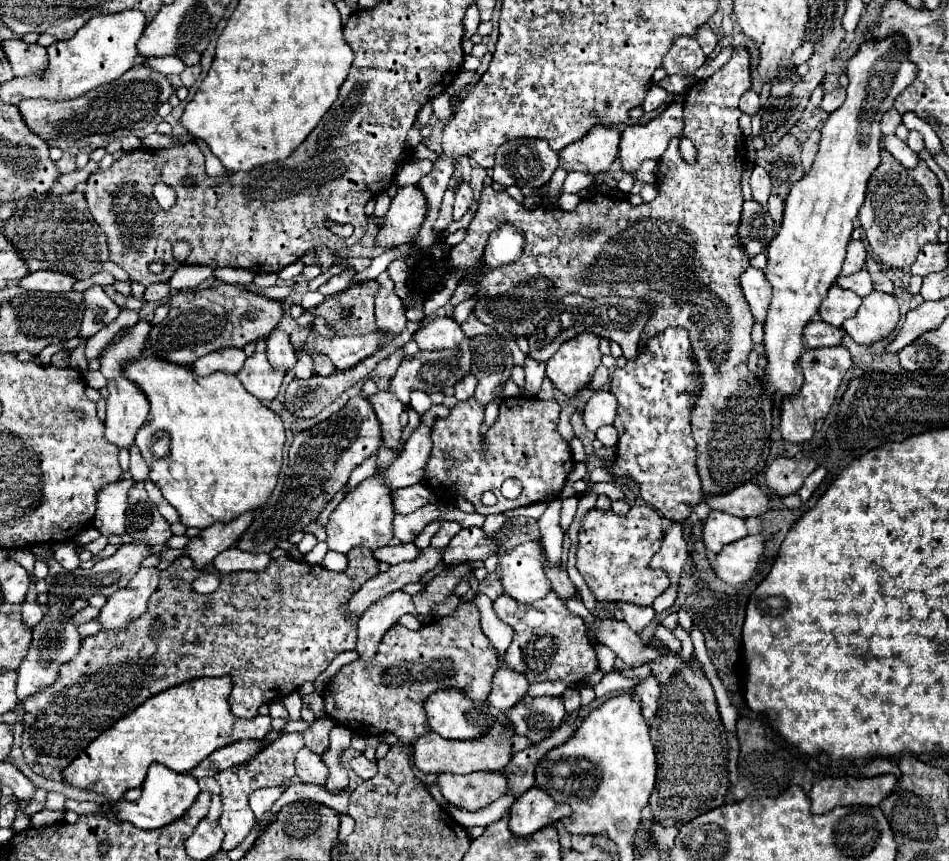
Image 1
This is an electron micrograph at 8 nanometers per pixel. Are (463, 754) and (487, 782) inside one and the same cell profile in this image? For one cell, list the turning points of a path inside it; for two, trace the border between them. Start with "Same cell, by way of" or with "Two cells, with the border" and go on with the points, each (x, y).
Two cells, with the border (438, 776), (442, 773), (463, 775), (480, 771), (502, 771)

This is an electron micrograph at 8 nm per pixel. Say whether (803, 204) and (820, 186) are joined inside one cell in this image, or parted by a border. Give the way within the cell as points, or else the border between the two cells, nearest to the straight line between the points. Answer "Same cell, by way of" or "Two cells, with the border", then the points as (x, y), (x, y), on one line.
Same cell, by way of (810, 196)

